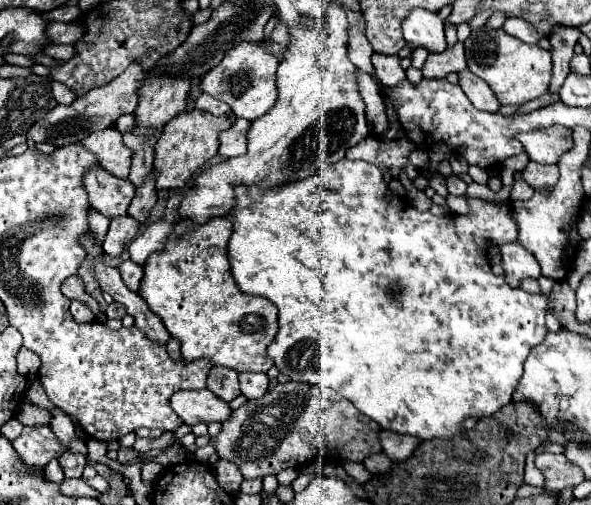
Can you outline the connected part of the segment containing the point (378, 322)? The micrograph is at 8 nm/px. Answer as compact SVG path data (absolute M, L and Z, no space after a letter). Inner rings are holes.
M341 159L329 165L325 171L317 171L313 177L305 181L297 181L277 189L259 189L259 187L235 187L237 205L233 209L233 235L229 239L229 263L231 273L239 289L247 295L261 295L273 301L279 309L279 333L273 343L267 347L267 355L273 359L275 367L287 375L291 381L313 383L321 387L335 389L339 395L347 397L359 413L367 415L383 429L391 429L401 435L413 435L417 439L449 439L454 444L455 456L466 462L475 460L475 452L471 443L463 439L461 423L465 418L488 417L501 407L511 402L515 381L523 375L523 361L529 351L539 345L545 335L545 295L529 295L523 289L511 289L503 277L497 277L491 271L487 261L489 245L503 245L517 241L517 225L511 217L511 199L505 201L483 201L469 199L471 213L469 215L445 215L435 217L433 213L421 213L403 197L395 197L389 185L383 181L383 173L375 165L367 165L365 161L349 161Z

